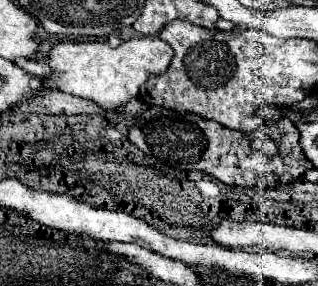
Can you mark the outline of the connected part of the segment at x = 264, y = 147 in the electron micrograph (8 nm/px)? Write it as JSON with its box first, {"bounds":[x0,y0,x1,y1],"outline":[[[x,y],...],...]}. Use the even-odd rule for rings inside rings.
{"bounds":[249,137,277,153],"outline":[[[249,137],[249,143],[253,145],[253,149],[263,151],[263,153],[273,153],[273,151],[277,151],[277,145],[275,145],[271,139],[255,139],[255,137]]]}

